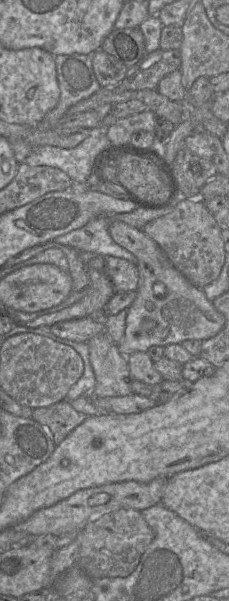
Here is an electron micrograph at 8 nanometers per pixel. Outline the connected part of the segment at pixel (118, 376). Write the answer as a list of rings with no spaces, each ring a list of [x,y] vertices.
[[[100,334],[86,342],[89,347],[89,359],[92,369],[95,374],[95,387],[92,391],[92,395],[95,397],[121,397],[132,394],[131,383],[133,381],[128,369],[127,359],[123,356],[118,346],[112,342],[112,340],[106,334]]]

